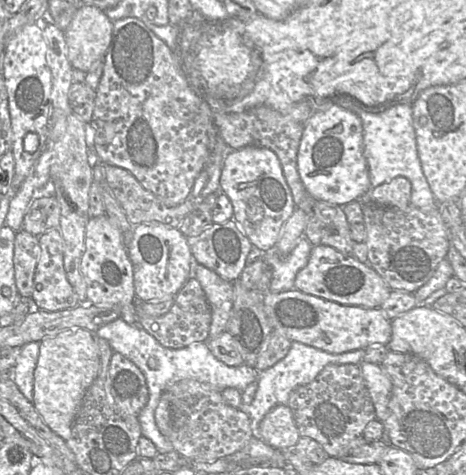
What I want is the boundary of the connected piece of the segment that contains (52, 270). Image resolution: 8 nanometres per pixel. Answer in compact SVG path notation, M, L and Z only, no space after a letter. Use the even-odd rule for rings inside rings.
M50 229L38 238L41 254L34 275L32 299L40 310L49 312L76 307L79 300L66 276L60 230Z

